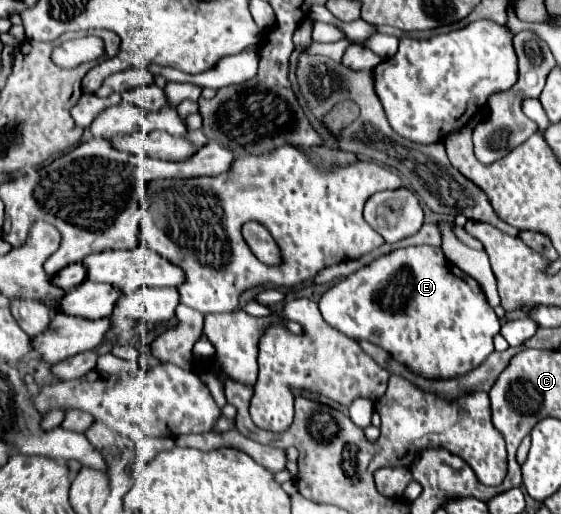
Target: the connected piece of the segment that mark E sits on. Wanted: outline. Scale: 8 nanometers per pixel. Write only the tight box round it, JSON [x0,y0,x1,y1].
[318,245,500,379]

